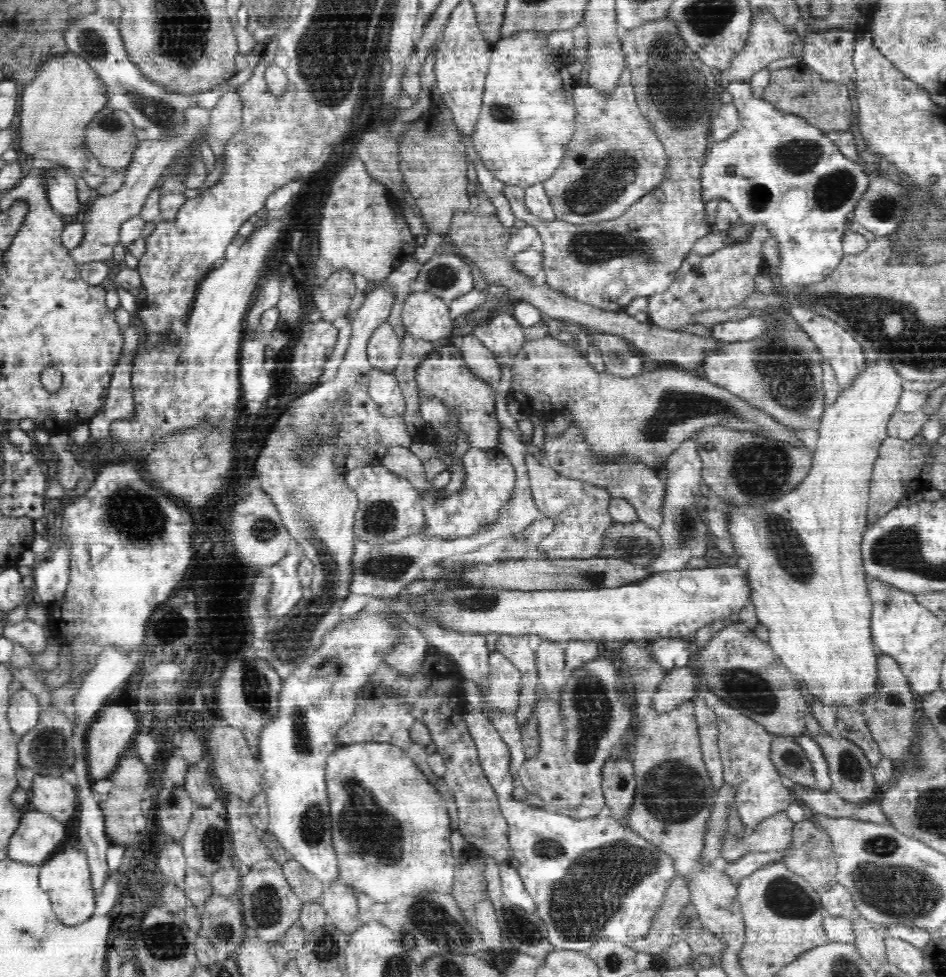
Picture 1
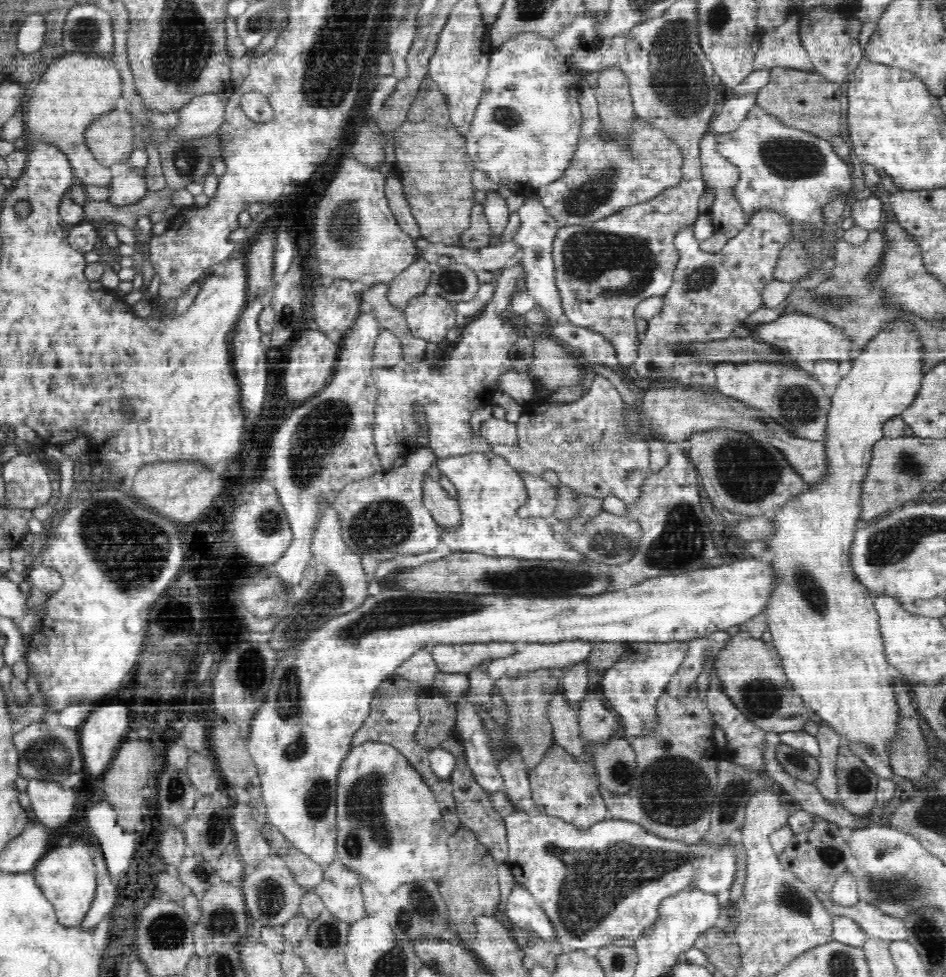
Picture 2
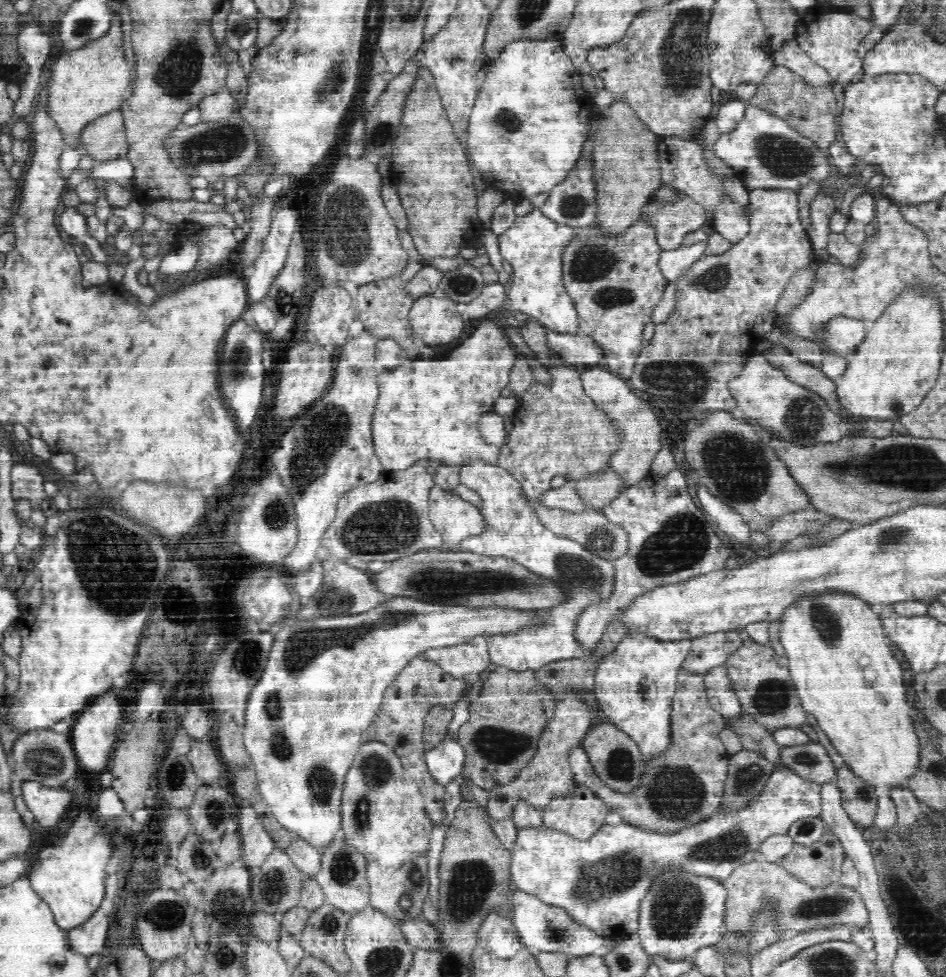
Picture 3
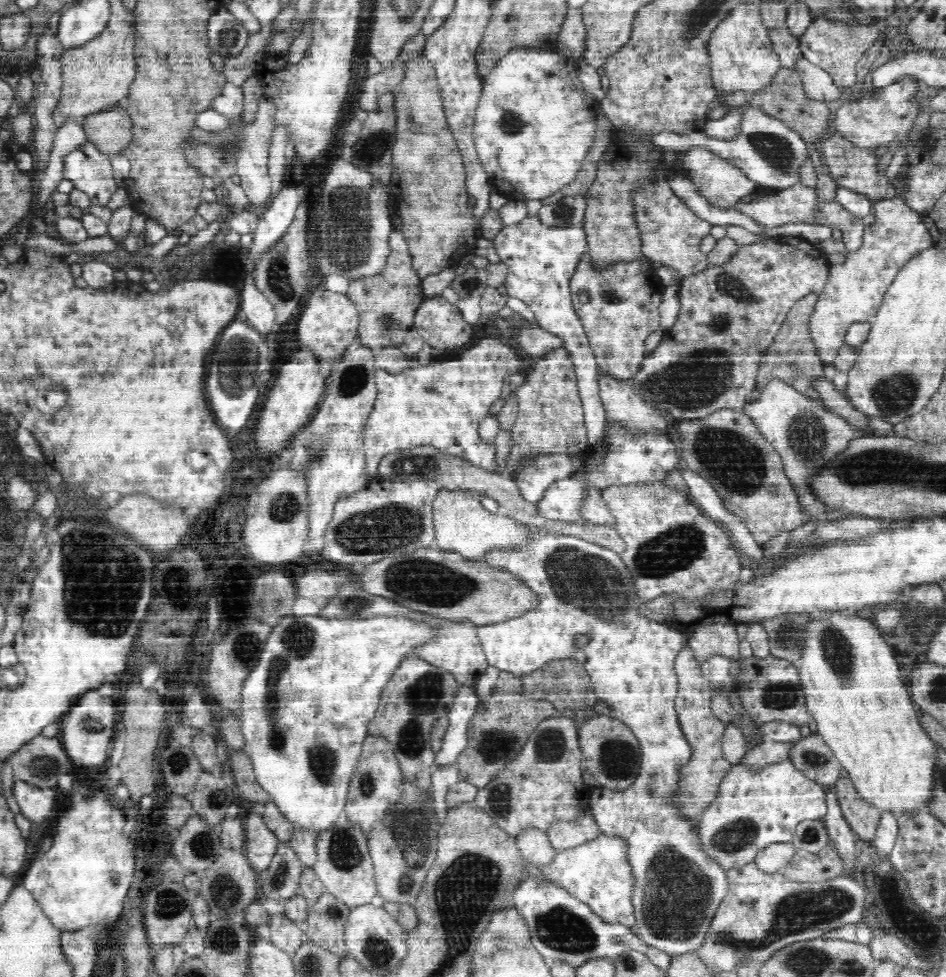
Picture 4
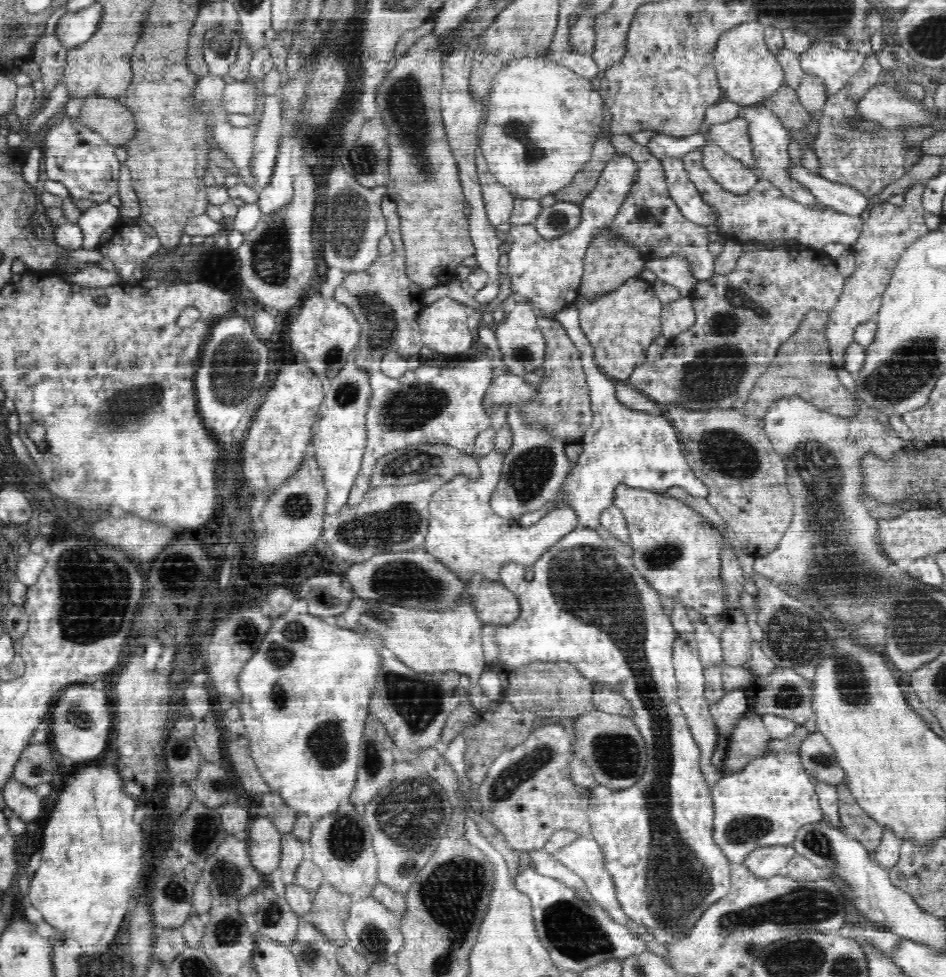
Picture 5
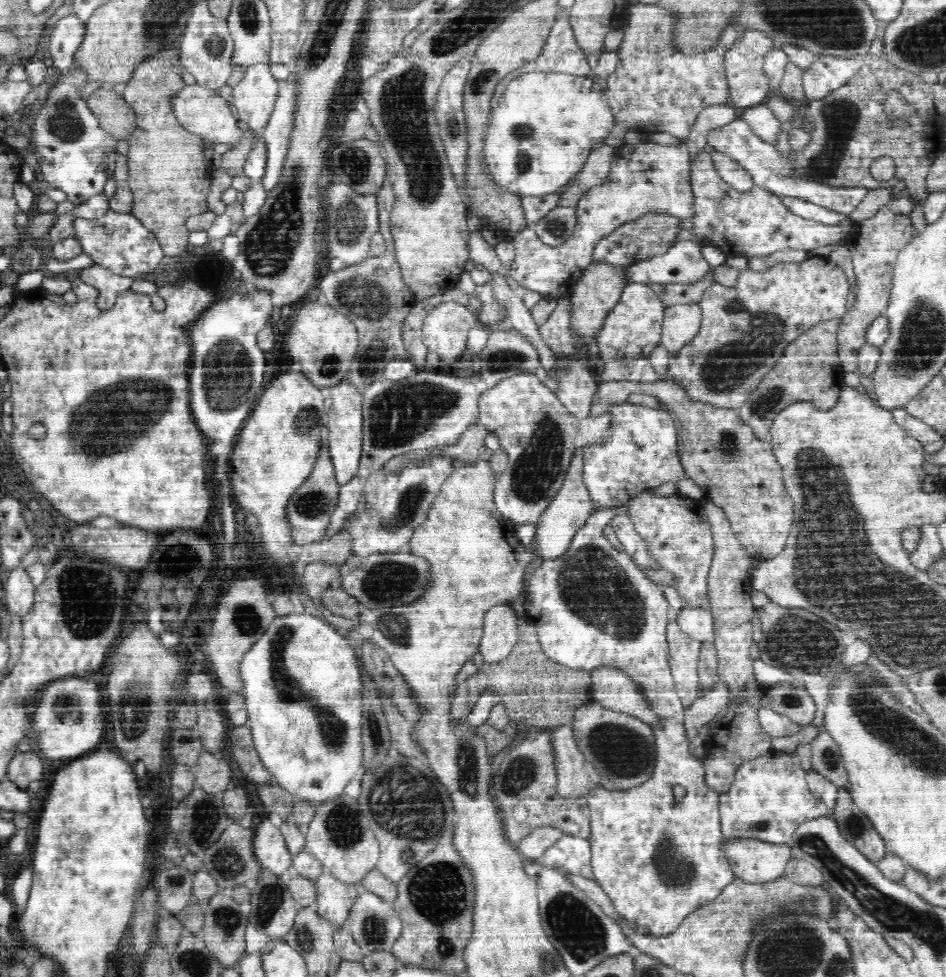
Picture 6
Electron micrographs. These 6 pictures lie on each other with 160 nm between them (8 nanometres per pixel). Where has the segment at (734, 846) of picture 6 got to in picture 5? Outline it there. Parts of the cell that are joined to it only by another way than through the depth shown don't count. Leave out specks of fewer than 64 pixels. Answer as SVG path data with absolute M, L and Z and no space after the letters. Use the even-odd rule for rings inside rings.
M776 845L754 849L742 864L756 878L770 878L784 873L788 861L796 854L793 845Z

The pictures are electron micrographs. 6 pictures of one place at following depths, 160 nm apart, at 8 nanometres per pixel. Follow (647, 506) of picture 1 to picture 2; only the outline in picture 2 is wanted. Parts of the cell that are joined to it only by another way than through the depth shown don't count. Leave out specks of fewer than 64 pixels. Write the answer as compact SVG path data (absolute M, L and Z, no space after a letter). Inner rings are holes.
M589 369L584 378L584 387L589 392L582 400L567 405L527 404L527 410L517 422L519 443L517 447L506 445L491 445L490 451L503 456L516 468L525 468L528 472L540 475L545 469L553 470L561 484L568 487L573 493L579 491L592 497L606 499L616 497L626 504L630 510L636 510L644 498L643 486L654 476L651 469L651 450L649 444L630 437L626 439L622 435L622 425L616 421L616 414L622 406L622 397L617 390L614 376L603 370Z

